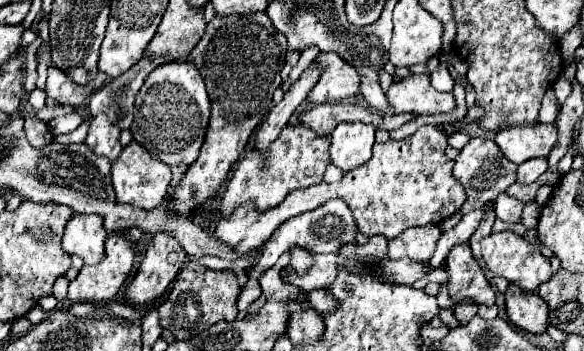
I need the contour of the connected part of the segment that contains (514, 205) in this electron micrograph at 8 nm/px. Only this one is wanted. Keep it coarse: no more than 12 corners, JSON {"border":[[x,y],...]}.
{"border":[[499,194],[495,214],[503,222],[519,222],[523,202]]}

